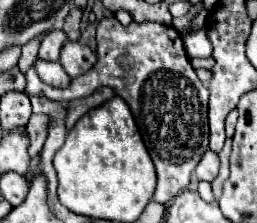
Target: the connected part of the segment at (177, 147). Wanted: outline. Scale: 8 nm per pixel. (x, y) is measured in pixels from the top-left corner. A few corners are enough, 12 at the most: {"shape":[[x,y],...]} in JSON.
{"shape":[[104,18],[96,64],[26,96],[70,102],[112,86],[158,172],[154,200],[208,150],[208,88],[172,26]]}

